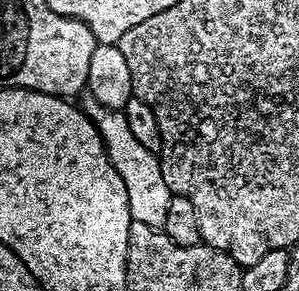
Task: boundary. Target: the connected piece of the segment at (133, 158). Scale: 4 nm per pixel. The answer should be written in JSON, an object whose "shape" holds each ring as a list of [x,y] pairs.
{"shape":[[[88,92],[80,95],[79,105],[81,111],[97,125],[107,156],[115,172],[119,172],[119,177],[123,179],[123,184],[127,188],[130,219],[148,226],[164,227],[167,220],[167,204],[171,204],[174,195],[167,188],[167,180],[163,180],[160,157],[154,151],[143,148],[143,144],[139,144],[139,140],[131,133],[131,127],[127,125],[124,110],[107,108],[99,104],[99,100],[95,100],[95,96]]]}

